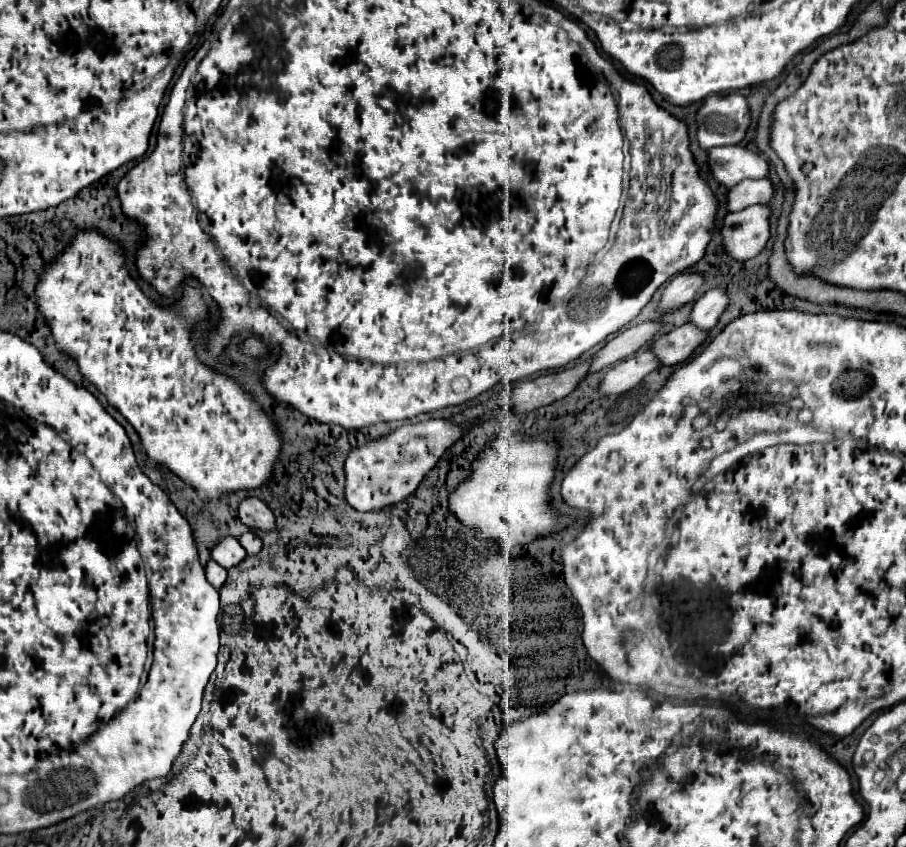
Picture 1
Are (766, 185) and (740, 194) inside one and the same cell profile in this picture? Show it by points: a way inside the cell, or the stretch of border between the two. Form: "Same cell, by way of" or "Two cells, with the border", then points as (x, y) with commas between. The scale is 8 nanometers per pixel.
Same cell, by way of (754, 194)

